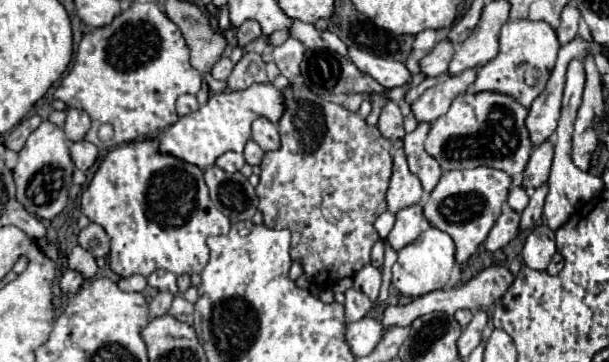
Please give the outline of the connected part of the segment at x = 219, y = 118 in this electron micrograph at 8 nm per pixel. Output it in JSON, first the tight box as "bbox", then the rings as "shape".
{"bbox":[159,84,283,168],"shape":[[[253,84],[253,88],[247,90],[213,94],[205,106],[187,116],[181,116],[159,136],[159,152],[177,156],[199,168],[209,168],[221,154],[229,150],[243,152],[245,142],[251,138],[251,122],[257,116],[265,116],[271,122],[277,122],[283,110],[281,92],[271,84]]]}

